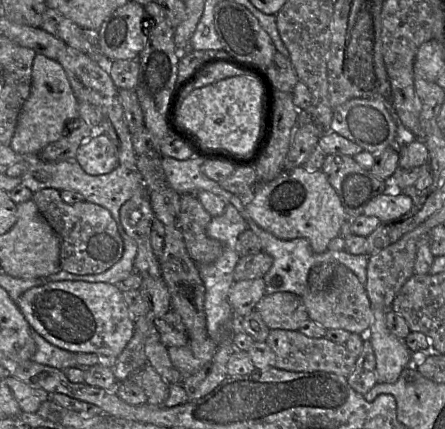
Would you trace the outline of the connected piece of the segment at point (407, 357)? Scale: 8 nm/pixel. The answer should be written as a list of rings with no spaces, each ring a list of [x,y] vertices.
[[[374,308],[373,323],[366,337],[371,342],[375,359],[377,383],[394,383],[403,370],[415,361],[415,355],[403,340],[394,336],[386,326],[387,308]]]

